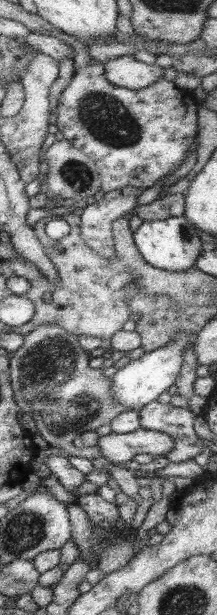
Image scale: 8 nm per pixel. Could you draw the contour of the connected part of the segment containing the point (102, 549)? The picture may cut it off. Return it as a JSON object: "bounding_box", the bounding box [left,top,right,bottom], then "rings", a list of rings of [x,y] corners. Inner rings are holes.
{"bounding_box":[64,504,142,576],"rings":[[[66,504],[64,506],[70,518],[70,528],[72,528],[72,540],[80,550],[78,550],[78,560],[86,562],[90,570],[100,570],[104,576],[116,570],[122,570],[128,562],[132,562],[132,558],[142,550],[136,550],[136,536],[138,530],[132,528],[128,522],[116,520],[116,522],[108,522],[108,524],[96,524],[88,518],[86,512],[80,510],[78,504]]]}

